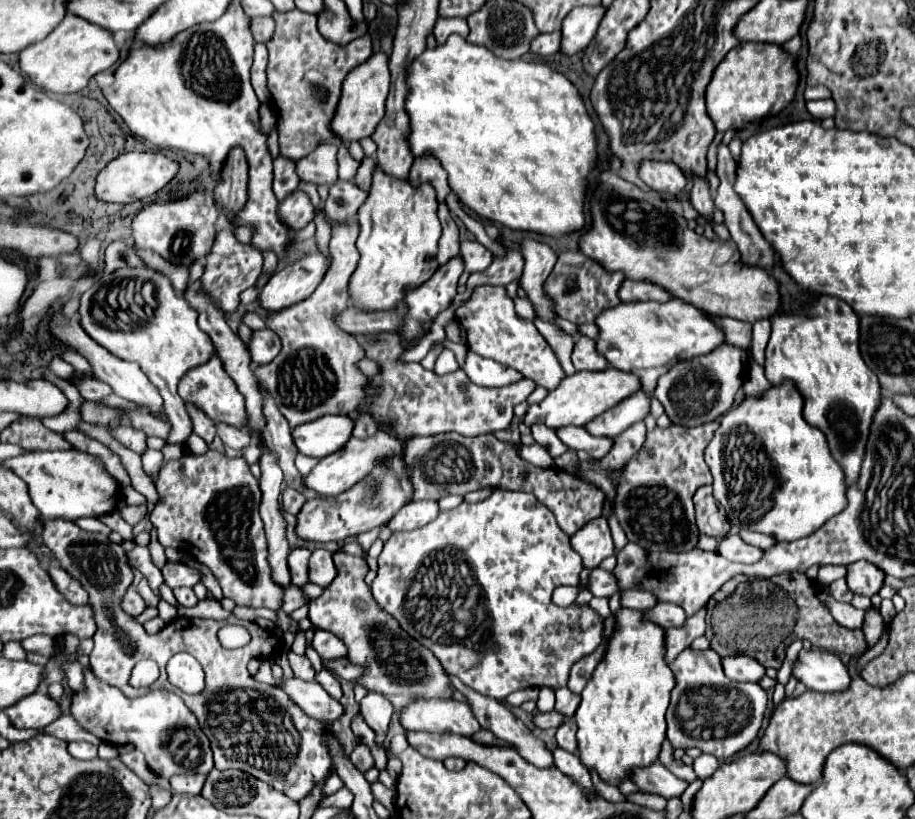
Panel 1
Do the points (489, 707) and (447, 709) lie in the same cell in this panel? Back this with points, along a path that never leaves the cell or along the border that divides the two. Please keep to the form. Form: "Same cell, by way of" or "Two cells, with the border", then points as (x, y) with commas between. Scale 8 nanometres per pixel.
Two cells, with the border (468, 704), (470, 705), (471, 710), (475, 715), (476, 721), (479, 722), (479, 724), (481, 725), (481, 728)

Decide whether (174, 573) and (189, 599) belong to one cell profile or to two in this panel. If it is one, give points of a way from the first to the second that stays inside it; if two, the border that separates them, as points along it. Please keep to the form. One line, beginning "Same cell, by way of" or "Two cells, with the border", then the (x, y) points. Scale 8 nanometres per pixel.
Two cells, with the border (173, 589), (180, 587), (189, 587), (193, 589)

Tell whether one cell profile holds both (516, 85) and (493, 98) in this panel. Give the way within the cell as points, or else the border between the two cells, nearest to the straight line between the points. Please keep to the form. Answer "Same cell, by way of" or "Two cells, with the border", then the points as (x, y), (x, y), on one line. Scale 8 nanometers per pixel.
Same cell, by way of (502, 85)

